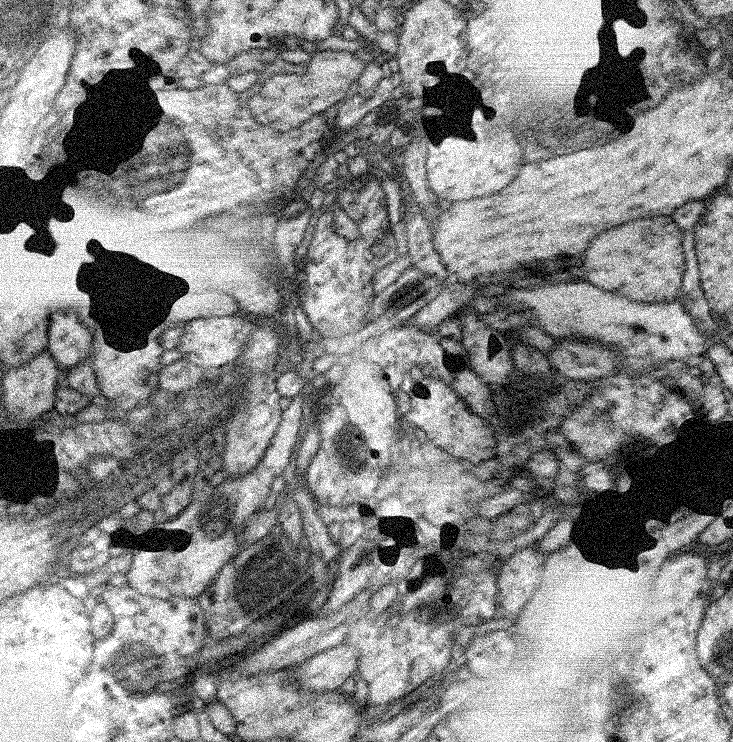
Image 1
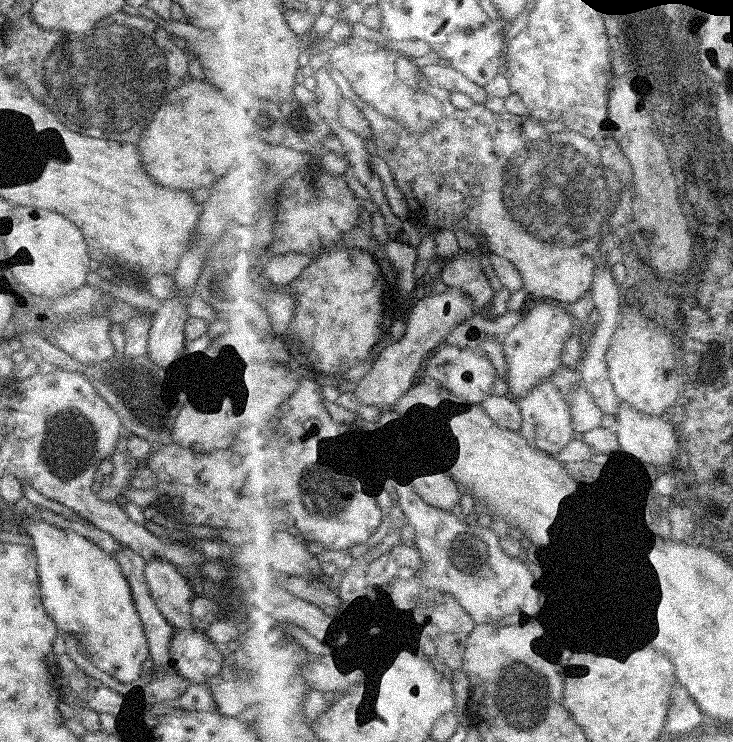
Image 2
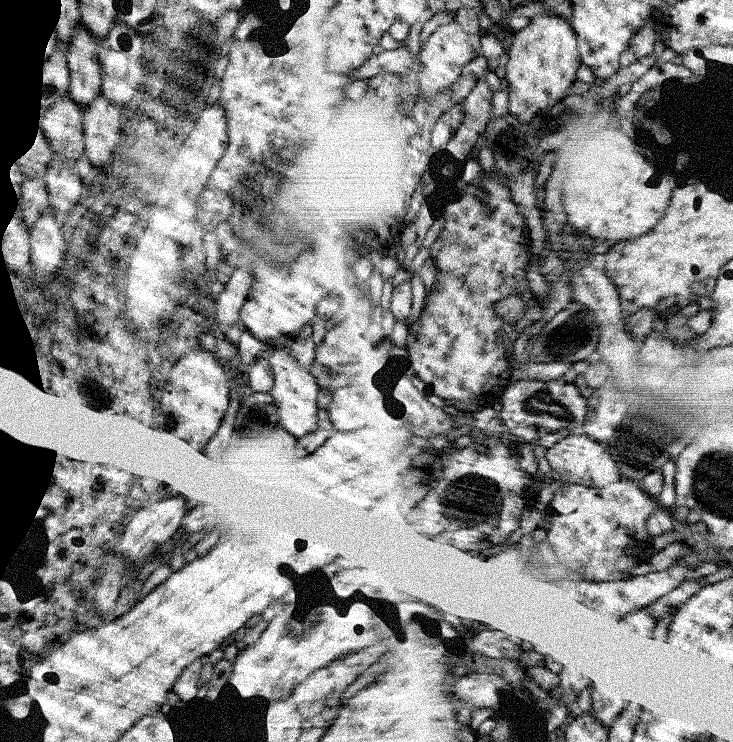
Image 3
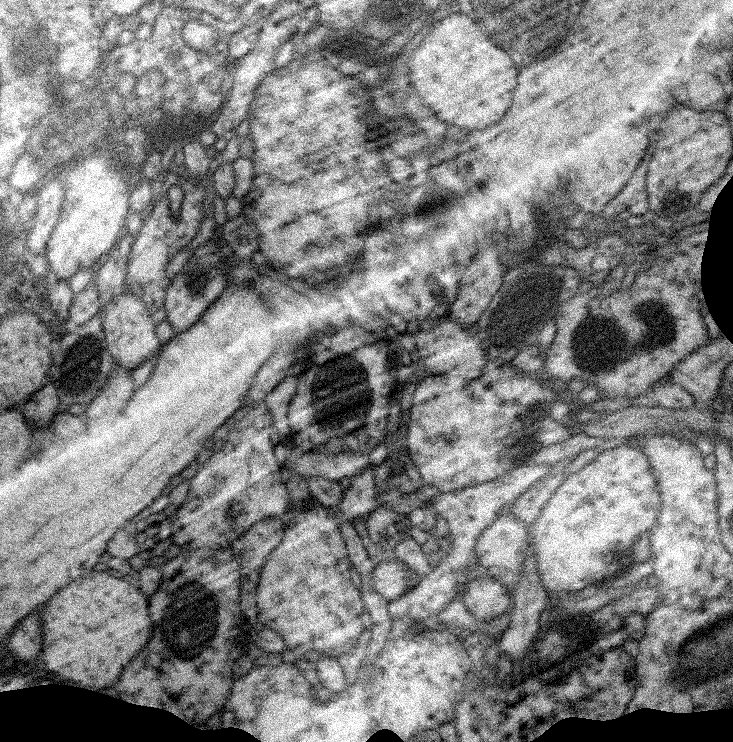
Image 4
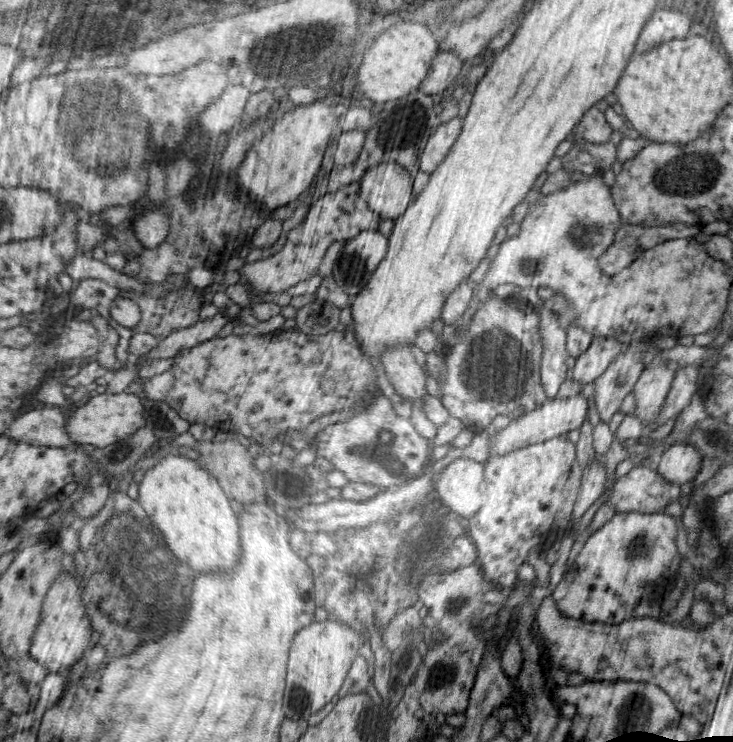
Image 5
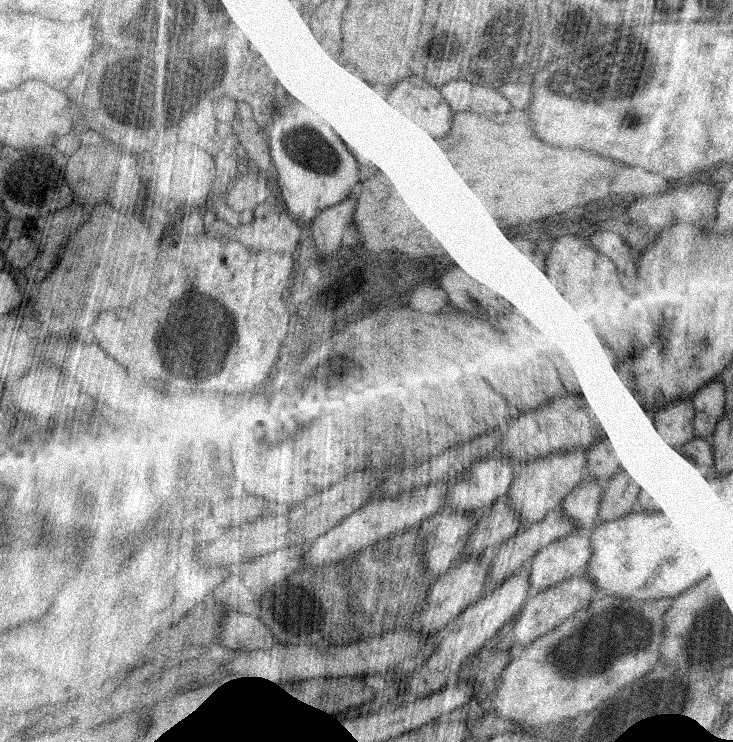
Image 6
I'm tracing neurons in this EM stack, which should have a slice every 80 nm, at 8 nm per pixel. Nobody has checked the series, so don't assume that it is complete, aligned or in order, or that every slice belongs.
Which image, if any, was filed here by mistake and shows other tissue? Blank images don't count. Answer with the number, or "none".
6

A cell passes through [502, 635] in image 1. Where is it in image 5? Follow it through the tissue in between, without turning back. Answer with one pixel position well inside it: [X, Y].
[680, 464]

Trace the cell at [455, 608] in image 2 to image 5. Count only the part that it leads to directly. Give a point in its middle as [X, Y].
[632, 241]

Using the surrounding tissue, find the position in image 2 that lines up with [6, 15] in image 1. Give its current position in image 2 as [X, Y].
[668, 49]

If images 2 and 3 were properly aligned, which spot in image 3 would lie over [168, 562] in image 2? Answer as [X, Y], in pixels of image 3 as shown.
[634, 600]

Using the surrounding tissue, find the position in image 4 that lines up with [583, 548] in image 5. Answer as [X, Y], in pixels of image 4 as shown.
[552, 491]

